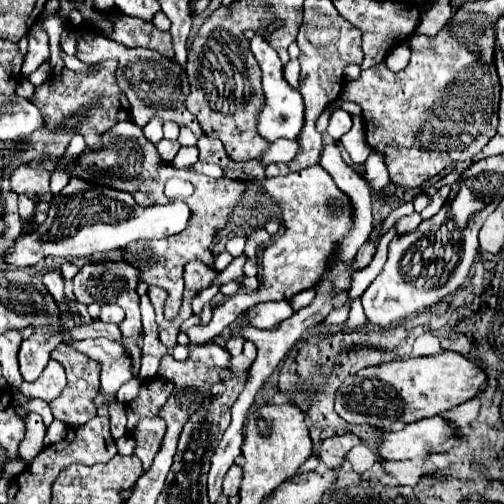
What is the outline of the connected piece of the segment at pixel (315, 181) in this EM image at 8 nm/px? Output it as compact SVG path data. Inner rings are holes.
M313 165L313 167L307 167L303 171L297 171L297 173L291 173L285 177L273 177L273 179L253 177L253 175L245 173L243 169L227 169L225 177L249 181L251 185L255 185L257 189L267 193L269 199L275 205L279 205L279 209L283 213L283 227L285 229L281 231L281 235L275 235L273 243L263 251L263 257L261 257L263 281L259 285L259 291L237 293L237 295L227 297L225 303L217 305L209 325L205 325L205 327L193 325L187 331L189 341L193 345L215 339L225 327L229 327L241 315L241 311L253 307L255 303L287 301L293 295L297 295L309 287L315 287L319 283L321 275L325 273L329 259L335 255L337 245L343 241L343 237L347 235L347 231L351 227L349 199L347 199L347 195L343 195L343 191L337 189L331 175L321 165Z

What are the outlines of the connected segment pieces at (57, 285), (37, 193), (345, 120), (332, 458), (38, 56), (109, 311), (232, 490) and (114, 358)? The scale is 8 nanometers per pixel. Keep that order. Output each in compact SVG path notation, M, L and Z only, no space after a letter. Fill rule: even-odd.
M51 269L49 273L43 275L43 285L51 293L51 297L55 299L55 303L59 303L59 309L63 311L63 315L69 315L69 307L65 305L65 293L63 293L63 277L61 277L61 273L57 269Z
M41 163L21 165L11 175L11 189L23 193L33 201L47 201L53 197L49 189L49 171Z
M333 111L327 133L333 141L339 141L351 129L351 115L345 111Z
M335 435L335 437L329 437L329 439L323 439L321 441L321 447L319 447L319 451L313 451L327 467L331 467L331 469L335 469L335 467L339 467L343 461L345 461L345 453L351 449L351 447L355 447L357 443L361 443L361 439L357 437L357 435L343 435L343 437L339 437L339 435Z
M41 19L31 27L31 37L29 37L29 49L27 55L23 57L23 73L31 73L31 69L37 69L39 65L49 61L49 37L41 27Z
M113 303L113 305L101 307L99 319L101 321L109 321L109 323L121 323L125 319L125 315L123 315L123 309L121 307L115 307L115 303Z
M231 465L231 469L227 471L227 475L223 479L223 493L227 497L237 495L239 487L241 487L241 467L239 465Z
M85 339L71 343L75 349L81 353L91 355L91 359L99 361L103 367L103 377L101 377L101 391L109 397L115 397L119 387L133 379L131 367L127 357L123 355L123 347L119 341L111 339Z

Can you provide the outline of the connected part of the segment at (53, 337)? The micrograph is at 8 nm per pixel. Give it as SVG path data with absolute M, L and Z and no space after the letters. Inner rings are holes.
M35 331L33 337L23 339L19 347L19 371L25 381L35 381L51 359L51 351L63 343L62 333L51 334L47 331Z

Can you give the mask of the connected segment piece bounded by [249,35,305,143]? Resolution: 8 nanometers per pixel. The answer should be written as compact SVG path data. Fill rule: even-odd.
M253 37L249 41L249 47L257 59L257 65L261 67L263 73L263 95L265 95L265 105L257 115L257 133L267 139L269 143L277 141L277 139L297 139L301 127L303 127L303 99L299 95L297 89L293 89L285 77L283 77L283 63L277 55L277 51L261 37Z

